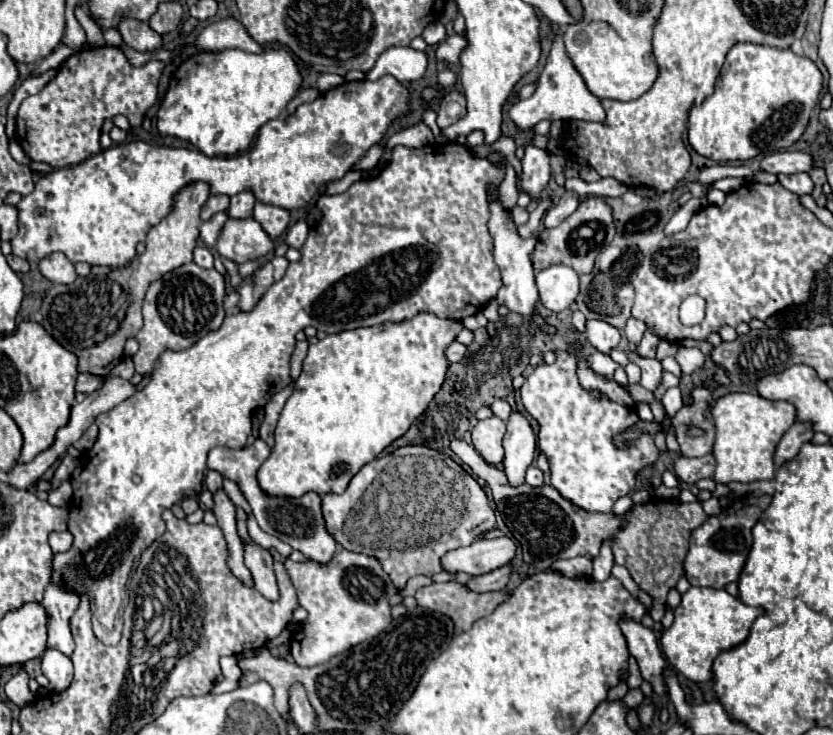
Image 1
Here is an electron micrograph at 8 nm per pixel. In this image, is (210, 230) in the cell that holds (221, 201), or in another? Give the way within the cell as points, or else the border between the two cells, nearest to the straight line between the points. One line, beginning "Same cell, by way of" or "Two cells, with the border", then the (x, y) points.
Two cells, with the border (201, 221), (208, 221), (210, 218), (214, 217), (214, 214), (217, 214), (218, 212), (227, 211)

